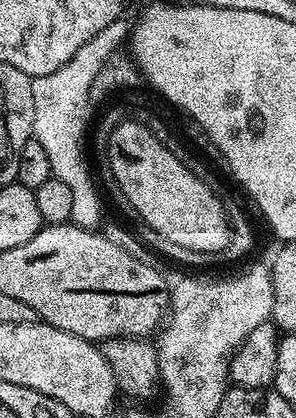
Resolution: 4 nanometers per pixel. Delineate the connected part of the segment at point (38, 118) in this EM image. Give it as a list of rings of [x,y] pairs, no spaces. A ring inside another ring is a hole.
[[[127,18],[109,22],[109,26],[105,26],[105,30],[99,31],[98,34],[93,34],[93,38],[89,38],[89,42],[85,42],[85,46],[81,46],[81,50],[77,50],[77,54],[73,54],[73,58],[69,58],[69,62],[61,66],[61,70],[36,76],[31,81],[35,111],[33,139],[41,142],[42,148],[45,149],[52,177],[69,186],[73,194],[73,214],[70,223],[79,228],[98,229],[99,219],[103,216],[103,204],[99,201],[95,180],[87,169],[86,158],[83,157],[83,139],[87,136],[87,107],[92,107],[93,104],[93,78],[97,78],[101,66],[109,62],[113,53],[124,47],[132,27],[132,21],[127,21]]]

